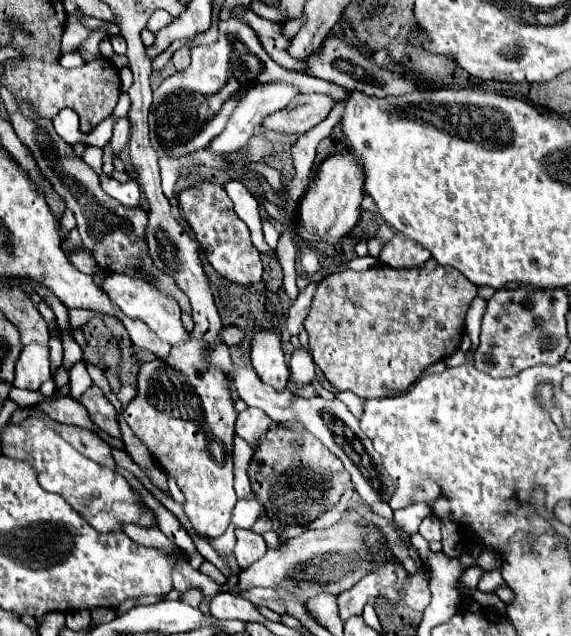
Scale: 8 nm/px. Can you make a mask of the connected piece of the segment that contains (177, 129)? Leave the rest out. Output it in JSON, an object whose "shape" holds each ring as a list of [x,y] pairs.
{"shape":[[[230,17],[228,21],[220,21],[220,33],[218,33],[218,41],[216,43],[192,49],[190,67],[184,69],[182,73],[174,73],[172,77],[168,77],[154,91],[154,103],[152,103],[152,113],[150,113],[150,141],[152,141],[152,147],[156,149],[158,155],[176,155],[178,149],[184,149],[182,141],[174,141],[174,139],[182,139],[182,137],[194,139],[194,151],[204,149],[216,135],[220,135],[224,131],[226,121],[228,121],[232,109],[238,103],[238,95],[234,95],[230,101],[226,101],[222,105],[222,109],[218,113],[214,113],[214,115],[210,115],[206,97],[218,93],[228,83],[228,77],[230,77],[230,51],[232,51],[232,43],[236,43],[236,41],[240,41],[262,63],[262,71],[258,75],[259,78],[287,81],[296,85],[302,94],[322,93],[323,95],[328,95],[334,102],[345,99],[349,95],[344,88],[334,83],[308,75],[300,75],[300,73],[284,71],[284,68],[276,65],[262,49],[256,33],[248,25],[244,25],[240,17]]]}

